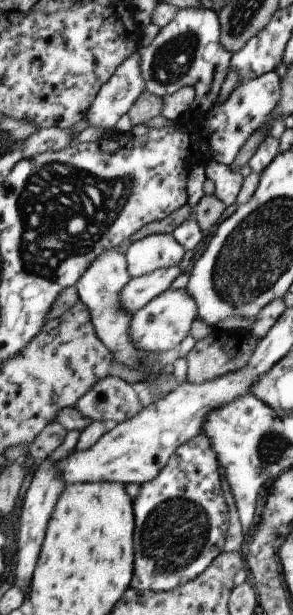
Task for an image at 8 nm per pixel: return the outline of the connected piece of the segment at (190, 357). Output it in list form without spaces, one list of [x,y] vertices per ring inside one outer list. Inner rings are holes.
[[[213,329],[206,337],[196,340],[194,346],[184,356],[187,360],[188,381],[193,384],[203,384],[249,366],[249,360],[253,358],[262,340],[263,338],[255,338],[249,330],[217,331]]]

